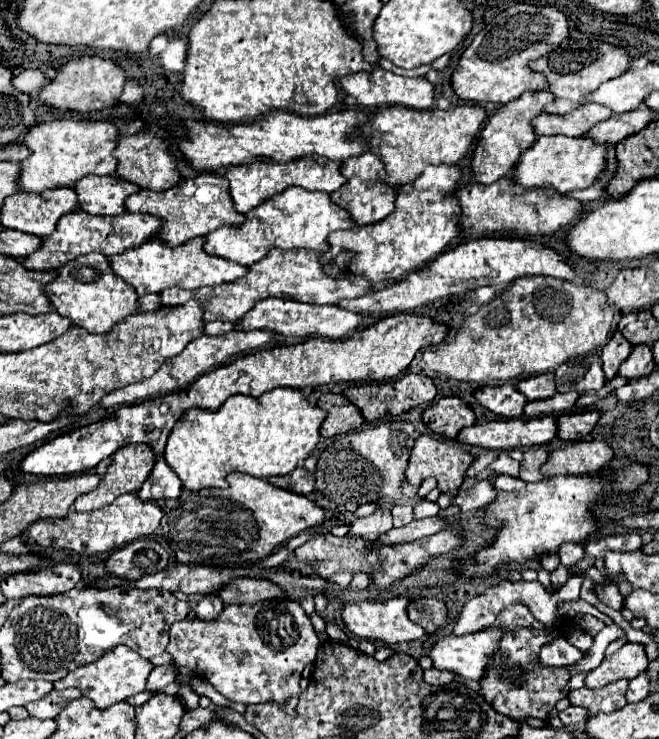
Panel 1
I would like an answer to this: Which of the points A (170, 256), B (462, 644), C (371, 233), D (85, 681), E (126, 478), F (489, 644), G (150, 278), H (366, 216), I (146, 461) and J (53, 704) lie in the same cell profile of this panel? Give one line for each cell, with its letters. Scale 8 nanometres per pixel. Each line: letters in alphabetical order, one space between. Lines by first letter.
A G
B F
C
D
E I
H
J

